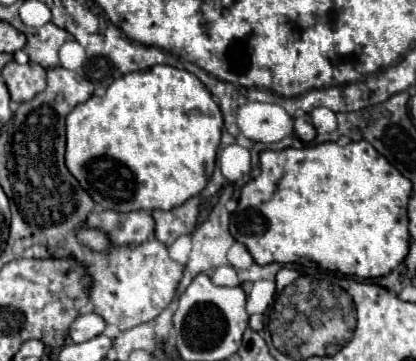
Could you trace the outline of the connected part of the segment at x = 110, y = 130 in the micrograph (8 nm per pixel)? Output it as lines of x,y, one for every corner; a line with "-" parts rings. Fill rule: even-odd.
156,64
148,70
130,72
114,80
104,96
92,96
68,114
66,166
74,174
74,178
78,178
80,186
104,210
172,210
204,190
216,164
222,124
222,112
218,104
194,74
-
190,176
200,176
202,182
190,182

